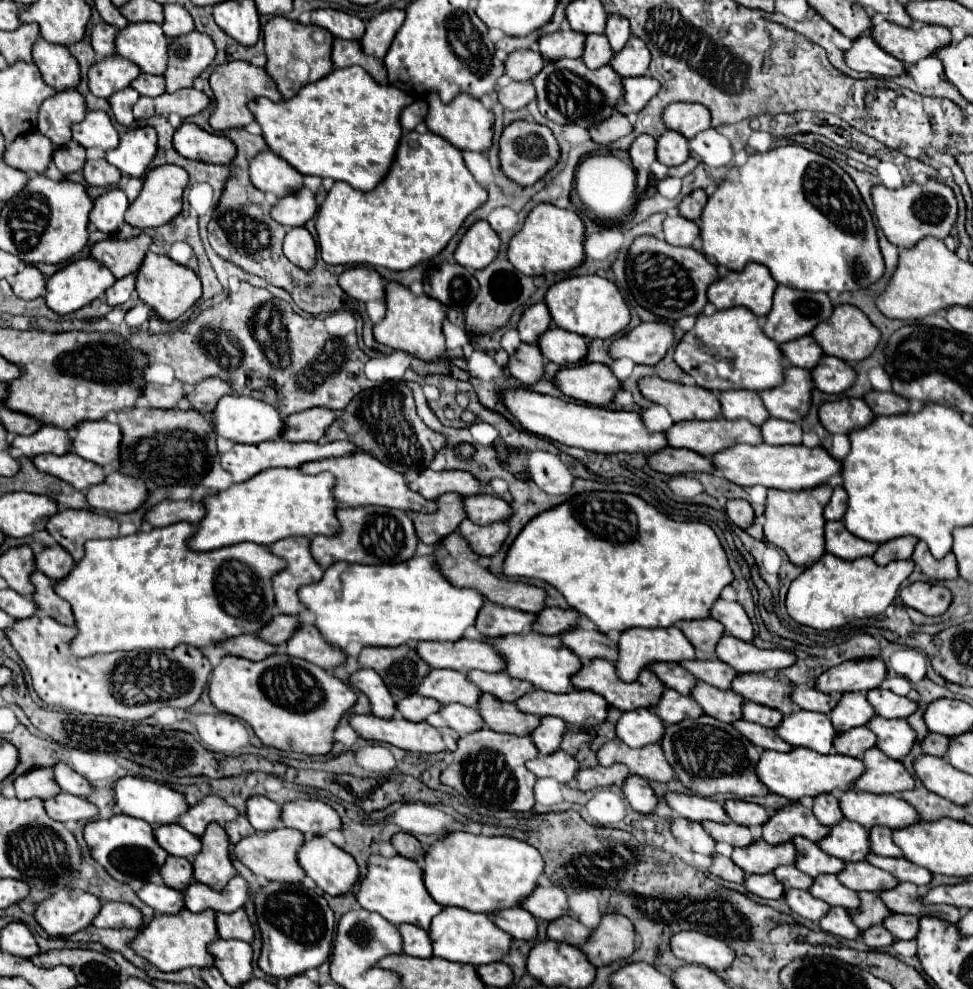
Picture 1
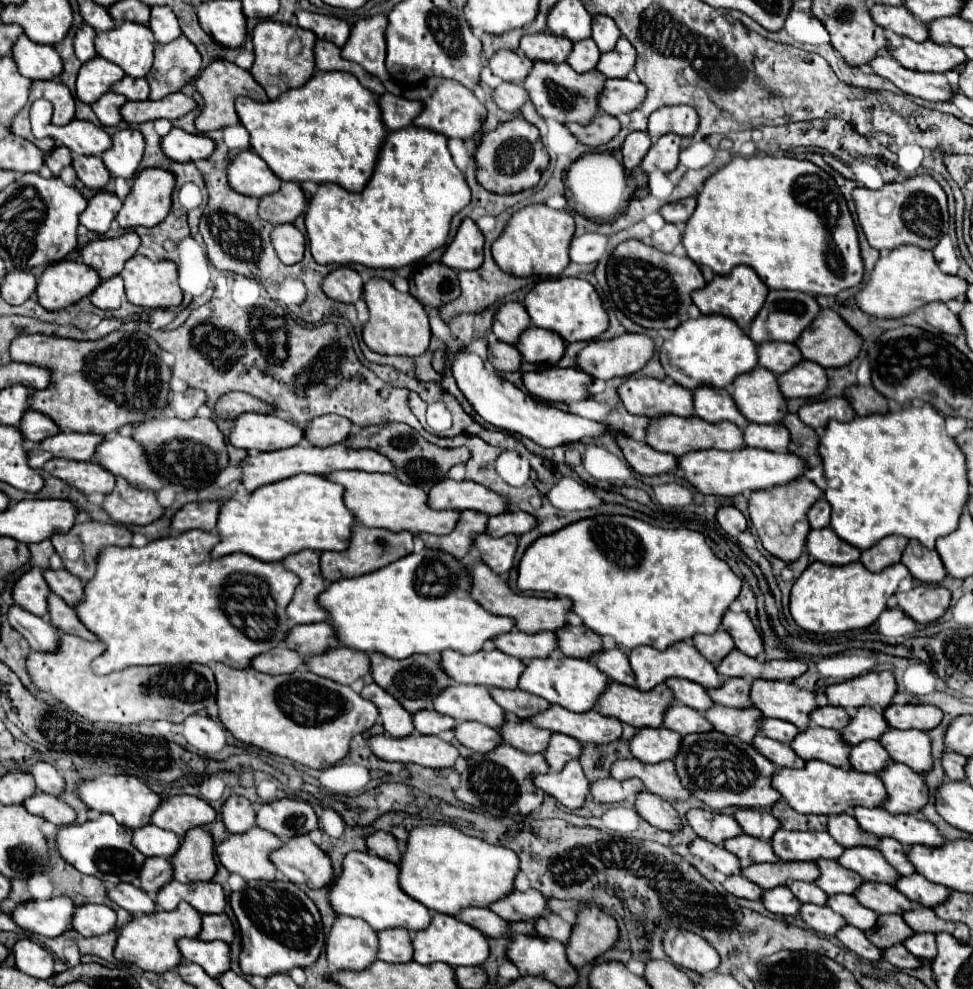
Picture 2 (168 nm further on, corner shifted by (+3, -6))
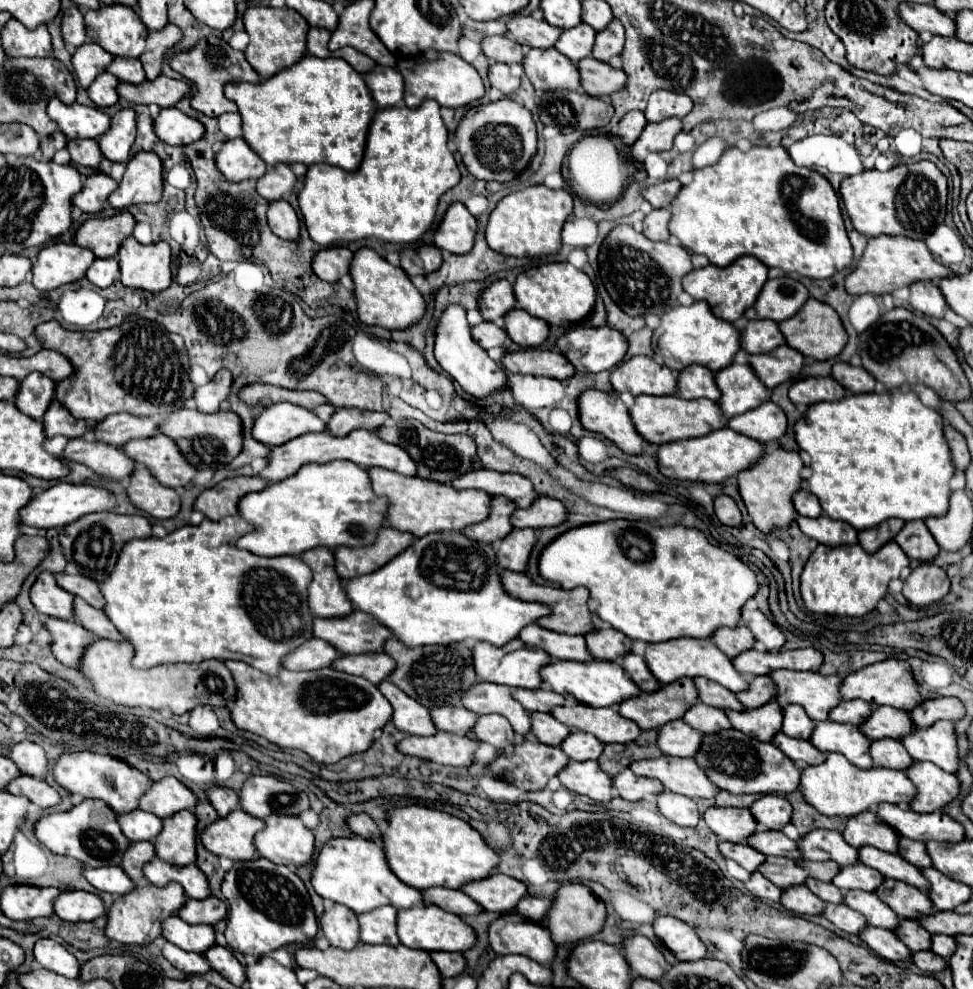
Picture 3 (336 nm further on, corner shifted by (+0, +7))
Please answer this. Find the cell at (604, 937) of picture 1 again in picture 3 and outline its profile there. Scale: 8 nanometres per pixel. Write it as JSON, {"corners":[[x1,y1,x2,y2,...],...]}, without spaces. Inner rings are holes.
{"corners":[[563,885,559,891,557,891,557,897,555,897,555,905,553,905,553,911,549,911,549,917,545,917,543,925,551,931,551,937,557,945,577,945,593,935,597,935,603,925,605,925,605,919,607,919,607,907,601,899,597,899,589,887,585,885]]}

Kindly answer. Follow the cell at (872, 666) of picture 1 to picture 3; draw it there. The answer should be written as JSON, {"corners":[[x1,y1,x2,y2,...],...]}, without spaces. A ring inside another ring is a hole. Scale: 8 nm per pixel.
{"corners":[[901,659,879,661,879,663,873,663,859,671,849,673,839,687,839,693,843,699,863,699,871,705,891,705,891,707,905,709,905,711,917,707,917,703,923,701,917,691,917,683,913,679,913,671,911,671,909,663,901,661]]}

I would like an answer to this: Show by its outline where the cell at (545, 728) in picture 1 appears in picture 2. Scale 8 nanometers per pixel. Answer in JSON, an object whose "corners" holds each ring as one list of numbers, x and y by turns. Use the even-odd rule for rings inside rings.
{"corners":[[552,734,544,758,552,770,562,770,568,760,580,758,580,754,582,754,582,744,578,740,564,734]]}

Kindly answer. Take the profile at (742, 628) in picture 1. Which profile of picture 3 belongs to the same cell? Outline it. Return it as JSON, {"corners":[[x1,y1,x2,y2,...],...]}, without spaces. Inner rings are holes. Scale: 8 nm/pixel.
{"corners":[[741,609,741,623,753,633,755,641,763,643,767,651,771,649,781,649,785,643,785,637,781,633,781,629,769,621,759,609]]}

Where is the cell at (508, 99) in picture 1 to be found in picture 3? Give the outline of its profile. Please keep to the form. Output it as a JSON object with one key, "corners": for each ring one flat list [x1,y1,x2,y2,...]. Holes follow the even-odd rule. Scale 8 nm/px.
{"corners":[[493,63,489,67,489,81,491,81,491,87,499,89,503,95,515,93,519,89,519,85,521,85,521,79,513,77,505,63]]}

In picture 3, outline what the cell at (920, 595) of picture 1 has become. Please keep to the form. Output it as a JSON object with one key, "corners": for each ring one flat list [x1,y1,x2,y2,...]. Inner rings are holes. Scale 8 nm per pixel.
{"corners":[[923,563,911,571,911,575,903,581,903,595,913,607,927,607,931,603,941,601,951,589,951,579,947,573,933,565]]}

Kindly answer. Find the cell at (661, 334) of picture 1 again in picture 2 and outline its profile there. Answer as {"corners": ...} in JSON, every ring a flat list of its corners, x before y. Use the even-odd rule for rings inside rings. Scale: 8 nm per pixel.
{"corners":[[622,334,612,340,596,340,584,346,576,356,576,366,592,378,610,380,634,374,646,366,652,354,652,338,644,334]]}

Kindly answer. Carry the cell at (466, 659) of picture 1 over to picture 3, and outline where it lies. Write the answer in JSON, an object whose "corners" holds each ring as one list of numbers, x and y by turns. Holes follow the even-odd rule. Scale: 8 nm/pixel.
{"corners":[[475,643,471,649,473,655,473,667,477,673,479,681,489,681,489,683,499,683,499,685,509,685,509,687,525,687,525,689,537,689,541,687,541,677,539,669,549,663,549,655,537,647,525,647,517,645,511,647,511,643,503,647,495,647,489,643]]}

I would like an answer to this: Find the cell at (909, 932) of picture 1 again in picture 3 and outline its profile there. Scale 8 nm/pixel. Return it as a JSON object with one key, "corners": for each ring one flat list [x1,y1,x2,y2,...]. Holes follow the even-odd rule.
{"corners":[[935,933,935,935,931,937,931,951,937,953,937,955,941,955,943,959,951,957,951,955,953,955,953,949,955,949,953,937,941,935,941,933]]}

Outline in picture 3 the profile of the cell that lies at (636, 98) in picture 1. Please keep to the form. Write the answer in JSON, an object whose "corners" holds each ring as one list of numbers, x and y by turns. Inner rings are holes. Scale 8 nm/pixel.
{"corners":[[587,57,585,61,577,63,577,67,581,69,581,87,587,95,609,97,609,93,627,87,627,75,623,69,615,69,609,63]]}

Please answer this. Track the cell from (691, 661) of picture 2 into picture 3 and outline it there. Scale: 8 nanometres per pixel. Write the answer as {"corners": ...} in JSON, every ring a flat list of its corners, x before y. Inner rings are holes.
{"corners":[[683,637,683,639,663,641,663,643,647,643,645,661,659,683,671,683,679,677,691,677,691,679,707,677,707,679,731,689,733,693,739,693,741,689,745,689,745,685,749,685,749,681,733,669,731,659,725,657,725,653,721,653,721,649,717,649,717,645,711,639]]}

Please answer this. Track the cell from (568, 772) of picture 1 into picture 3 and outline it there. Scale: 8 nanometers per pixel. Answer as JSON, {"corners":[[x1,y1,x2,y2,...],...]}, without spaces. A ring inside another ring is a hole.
{"corners":[[569,761,557,777,569,791,587,795,593,801,605,803,613,797,611,777,599,769,597,761]]}

